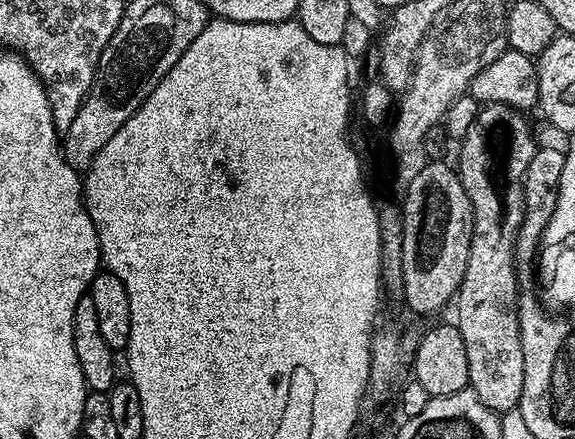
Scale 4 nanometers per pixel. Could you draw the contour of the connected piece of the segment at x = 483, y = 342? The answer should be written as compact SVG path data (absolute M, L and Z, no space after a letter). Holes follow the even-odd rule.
M488 104L488 105L485 105L485 106L484 106L484 107L483 107L483 109L481 109L481 110L480 110L480 111L479 111L479 113L477 113L477 115L476 115L476 119L475 119L475 120L474 120L474 122L473 122L473 124L472 124L472 126L471 126L471 128L469 128L469 129L468 129L468 131L467 131L467 132L466 132L466 136L465 136L465 137L464 137L464 138L463 138L463 139L462 139L462 141L461 141L461 142L460 142L460 143L459 143L459 146L460 146L460 166L459 166L459 165L458 165L458 173L459 173L459 176L460 176L460 179L461 179L461 180L462 180L462 186L463 186L463 187L464 187L464 188L466 188L466 192L467 192L467 193L468 193L468 195L469 195L469 196L470 196L470 202L471 202L471 204L472 204L472 211L473 211L473 212L474 212L474 224L473 224L473 225L472 225L472 239L471 239L471 240L470 240L470 260L466 260L466 276L462 276L462 284L461 284L461 285L460 285L460 291L458 291L458 293L456 293L456 297L455 297L455 299L454 299L454 307L455 307L455 306L456 306L456 318L454 318L454 324L455 324L455 325L456 325L456 327L457 327L457 328L458 328L458 332L462 332L462 340L463 340L463 342L465 342L465 343L466 343L466 361L468 361L468 362L469 362L469 363L470 363L470 376L469 376L469 377L468 377L468 384L469 384L469 387L470 387L470 389L472 389L472 390L473 390L473 391L474 391L474 392L475 392L475 394L476 394L476 395L477 395L477 396L478 396L478 400L482 400L482 404L486 404L486 408L490 408L490 409L491 409L491 410L493 410L493 411L494 411L494 412L495 412L495 413L496 413L496 414L499 414L499 415L501 415L501 416L503 416L503 415L505 415L505 414L507 414L507 413L508 413L508 411L510 411L510 410L514 410L514 409L517 409L517 407L519 407L519 404L520 404L520 397L521 397L521 396L522 396L522 380L523 380L523 379L524 379L524 361L523 361L523 360L522 360L522 340L521 340L521 339L520 339L520 291L521 291L521 289L522 289L522 286L521 286L521 283L520 283L520 284L518 284L518 283L516 283L516 266L515 266L515 262L516 262L516 260L515 260L515 258L514 258L514 257L513 257L513 256L512 256L512 237L514 237L514 236L515 236L515 234L518 234L518 233L519 233L519 232L520 232L520 231L521 231L521 229L520 229L520 225L521 225L521 224L522 224L522 220L523 220L523 219L524 219L524 173L525 173L525 172L526 172L526 171L528 171L528 165L529 165L529 164L530 164L530 160L534 160L534 156L535 156L535 155L536 155L536 152L537 152L537 149L538 149L538 143L536 143L536 138L535 138L535 136L534 136L534 135L532 135L532 130L531 130L531 128L530 128L530 127L528 127L528 126L527 126L527 124L526 124L526 123L524 123L524 122L516 122L516 123L514 123L514 124L513 124L513 126L512 126L512 117L514 117L514 111L513 111L513 109L512 109L512 107L510 107L510 106L506 106L506 105L504 105L504 104ZM511 126L512 126L512 178L513 178L513 182L511 182L511 180L510 180L510 179L508 179L508 178L504 178L504 170L503 170L503 168L502 168L502 167L500 167L500 166L496 166L496 154L495 154L495 152L494 152L494 151L492 151L492 130L508 130L508 129L510 129L510 128L511 128Z

